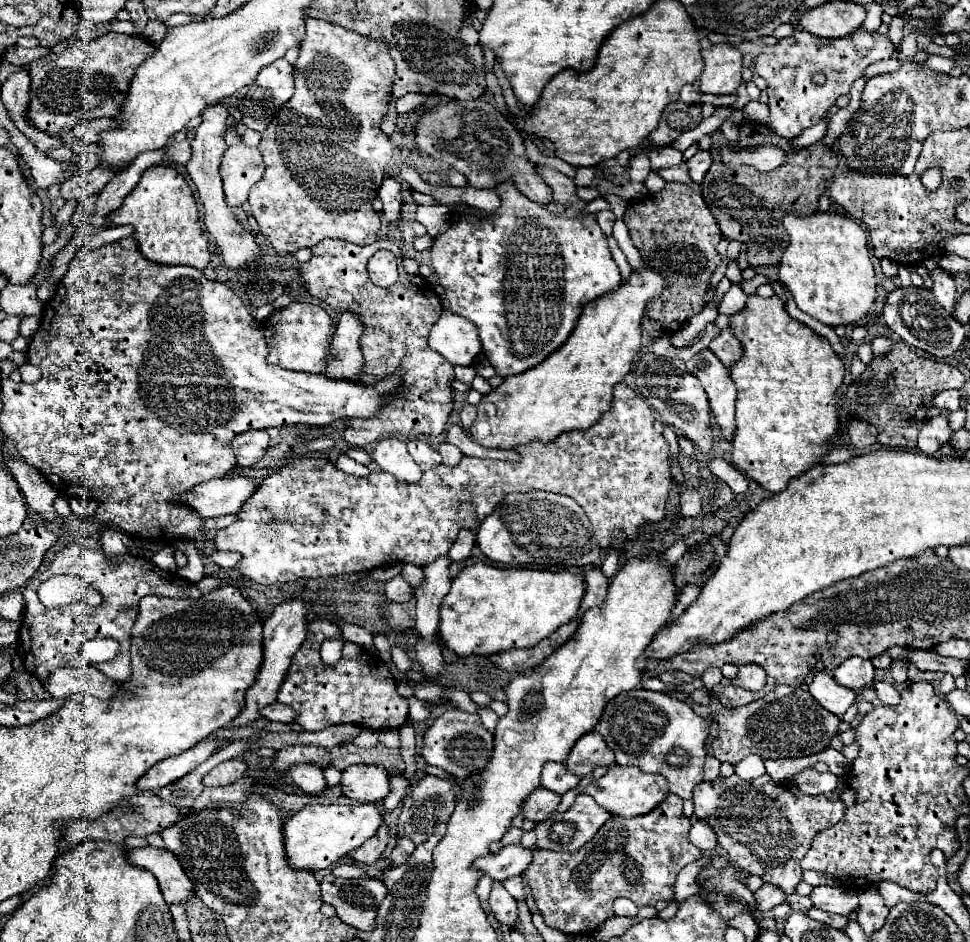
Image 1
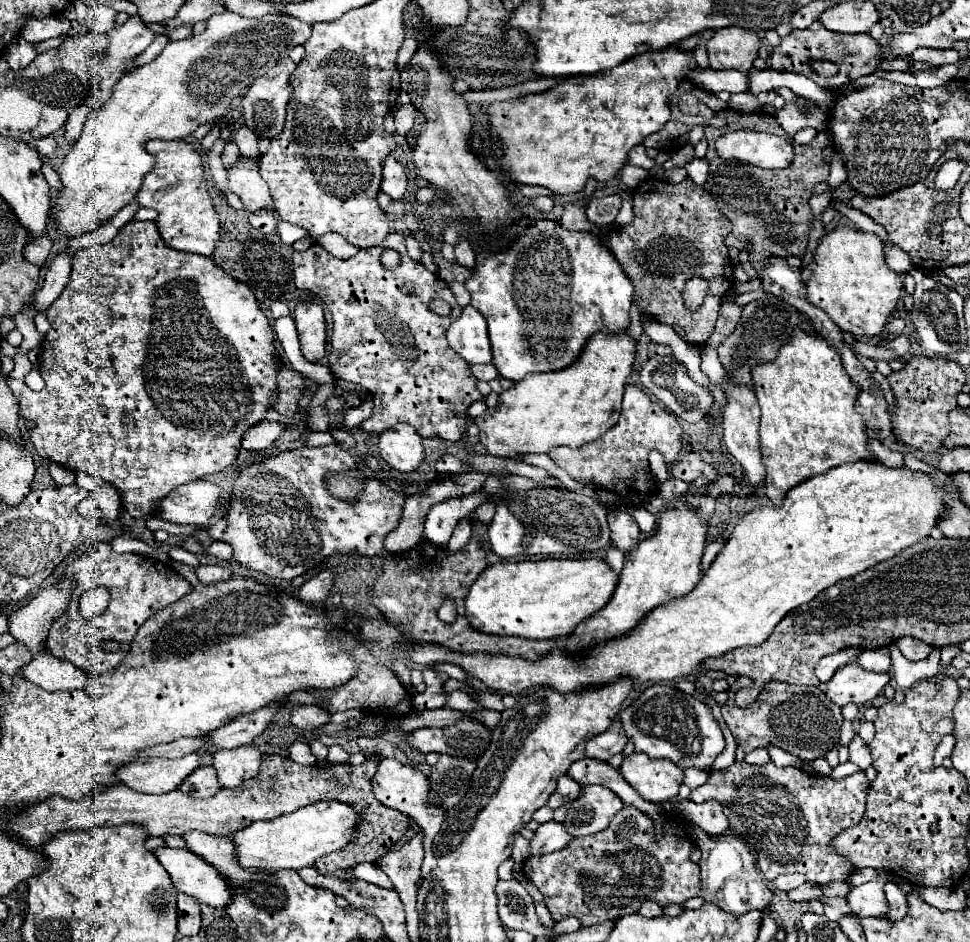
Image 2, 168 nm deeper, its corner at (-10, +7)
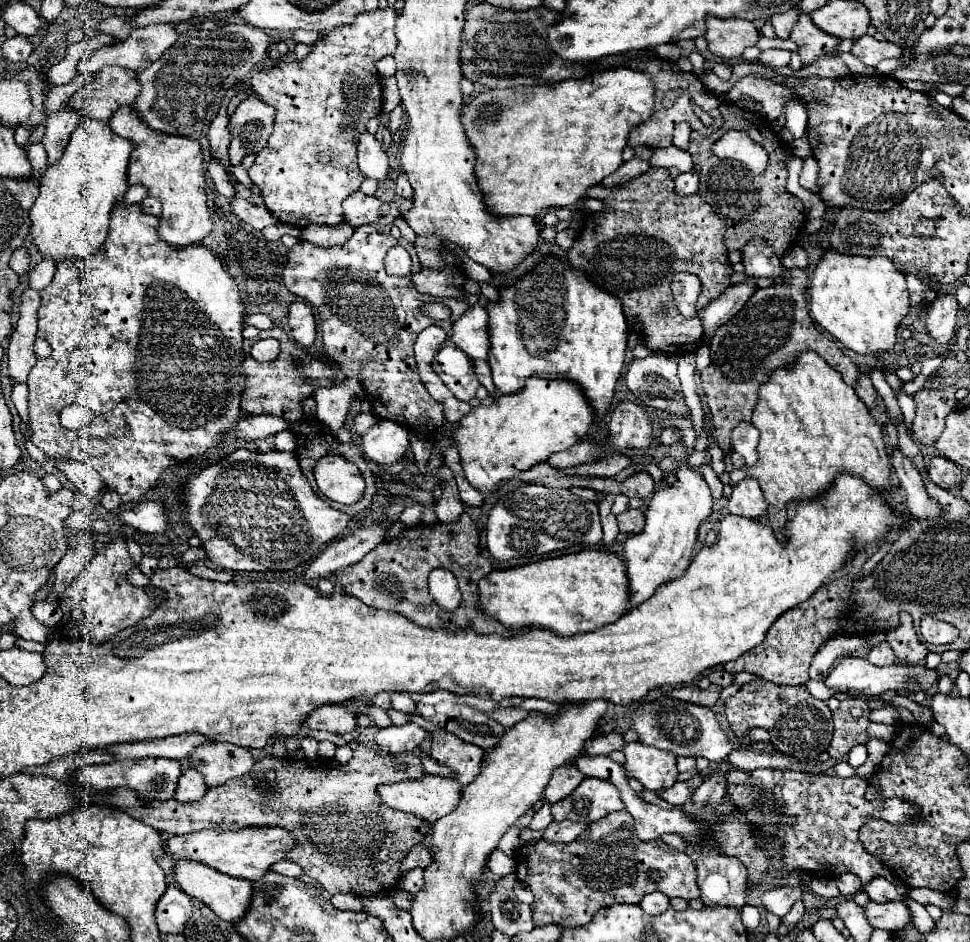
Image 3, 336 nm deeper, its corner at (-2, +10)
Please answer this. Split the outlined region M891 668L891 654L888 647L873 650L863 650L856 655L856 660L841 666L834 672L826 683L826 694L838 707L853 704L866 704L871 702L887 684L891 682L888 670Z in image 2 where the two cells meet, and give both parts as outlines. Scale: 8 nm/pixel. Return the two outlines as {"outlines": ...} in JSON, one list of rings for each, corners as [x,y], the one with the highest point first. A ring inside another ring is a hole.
{"outlines":[[[[888,647],[863,650],[856,655],[856,664],[867,672],[887,673],[891,668],[891,654]]],[[[856,662],[841,666],[826,683],[826,694],[838,707],[871,702],[891,682],[888,673],[867,672]]]]}

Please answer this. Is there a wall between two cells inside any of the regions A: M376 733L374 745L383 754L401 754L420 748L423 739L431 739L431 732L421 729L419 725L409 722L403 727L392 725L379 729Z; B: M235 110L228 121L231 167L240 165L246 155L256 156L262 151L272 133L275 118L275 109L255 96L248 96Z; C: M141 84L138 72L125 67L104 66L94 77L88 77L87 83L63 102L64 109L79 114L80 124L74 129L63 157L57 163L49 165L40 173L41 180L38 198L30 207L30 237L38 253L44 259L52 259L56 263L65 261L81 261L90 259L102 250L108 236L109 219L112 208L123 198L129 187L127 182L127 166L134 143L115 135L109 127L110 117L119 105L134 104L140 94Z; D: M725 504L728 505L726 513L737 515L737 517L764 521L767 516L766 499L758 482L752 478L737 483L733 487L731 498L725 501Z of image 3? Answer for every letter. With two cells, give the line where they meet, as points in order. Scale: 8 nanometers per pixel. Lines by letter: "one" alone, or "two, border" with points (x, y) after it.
A: one
B: one
C: two, border (81, 119), (83, 117), (91, 118), (108, 124)
D: one

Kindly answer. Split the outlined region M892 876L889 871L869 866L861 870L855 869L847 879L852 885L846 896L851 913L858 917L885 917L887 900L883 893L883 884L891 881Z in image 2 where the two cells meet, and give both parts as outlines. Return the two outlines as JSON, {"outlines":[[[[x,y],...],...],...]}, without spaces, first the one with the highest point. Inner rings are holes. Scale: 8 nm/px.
{"outlines":[[[[868,866],[867,868],[862,868],[861,870],[855,869],[855,871],[851,873],[847,879],[847,882],[853,886],[860,886],[860,884],[866,884],[866,882],[873,881],[878,877],[879,875],[877,869]]],[[[877,869],[879,877],[873,881],[851,886],[847,904],[850,906],[851,913],[858,917],[885,917],[887,911],[887,900],[883,893],[883,884],[892,879],[893,874],[884,869]]]]}

